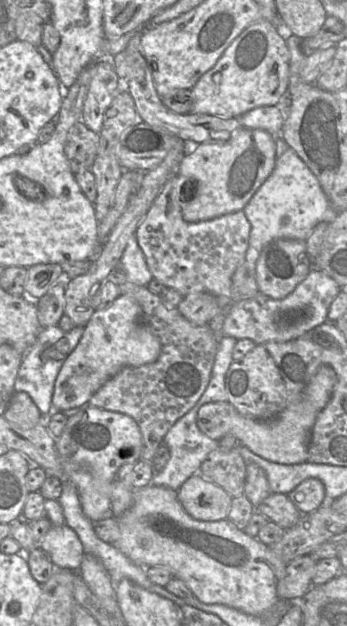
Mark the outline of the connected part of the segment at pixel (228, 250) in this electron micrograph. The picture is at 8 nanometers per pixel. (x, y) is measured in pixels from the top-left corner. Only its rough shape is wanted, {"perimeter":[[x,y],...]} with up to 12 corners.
{"perimeter":[[174,174],[135,237],[148,269],[183,297],[208,292],[219,342],[245,263],[243,210],[186,222],[196,180]]}

